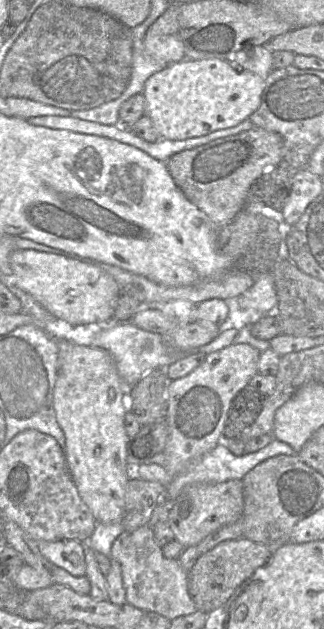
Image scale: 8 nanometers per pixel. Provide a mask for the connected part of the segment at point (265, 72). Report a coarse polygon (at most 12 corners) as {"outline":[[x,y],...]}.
{"outline":[[265,45],[244,47],[228,62],[264,80],[273,70]]}

